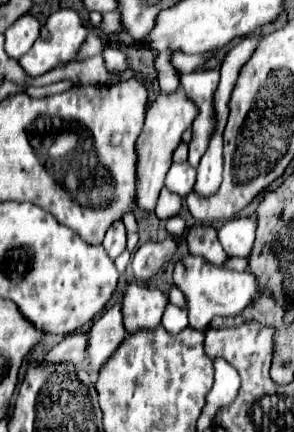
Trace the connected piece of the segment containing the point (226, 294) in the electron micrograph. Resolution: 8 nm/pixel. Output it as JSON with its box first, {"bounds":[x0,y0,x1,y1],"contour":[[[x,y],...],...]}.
{"bounds":[174,255,272,331],"contour":[[[184,255],[182,259],[176,261],[174,283],[188,299],[190,327],[200,329],[200,331],[204,331],[208,327],[208,323],[212,321],[214,315],[238,317],[248,307],[252,307],[260,295],[272,297],[272,293],[268,289],[260,287],[260,281],[254,273],[250,273],[250,271],[238,273],[238,271],[232,271],[226,267],[212,265],[210,261],[204,261],[204,257],[194,257],[194,255]]]}

